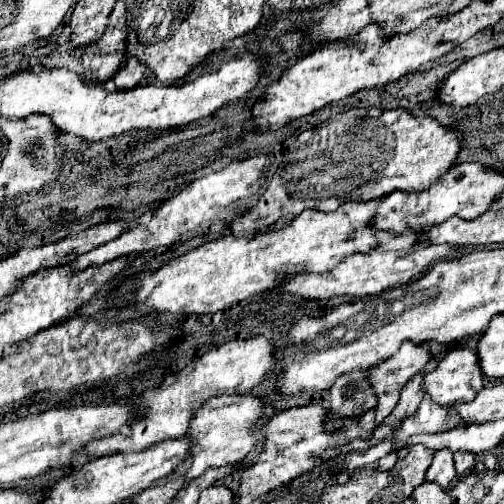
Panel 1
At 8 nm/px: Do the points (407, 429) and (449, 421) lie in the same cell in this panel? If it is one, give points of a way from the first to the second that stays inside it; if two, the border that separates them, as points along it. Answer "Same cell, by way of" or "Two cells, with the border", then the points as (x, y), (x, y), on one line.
Same cell, by way of (428, 425)

